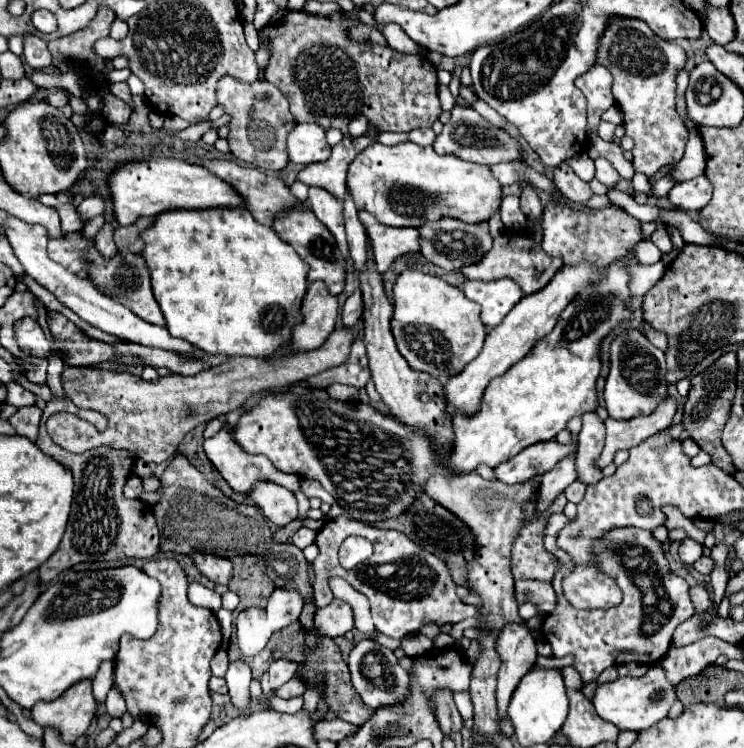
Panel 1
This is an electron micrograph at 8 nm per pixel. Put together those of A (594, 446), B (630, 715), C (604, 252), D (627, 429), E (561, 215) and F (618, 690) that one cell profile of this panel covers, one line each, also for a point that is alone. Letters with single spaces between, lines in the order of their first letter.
A
B F
C E
D

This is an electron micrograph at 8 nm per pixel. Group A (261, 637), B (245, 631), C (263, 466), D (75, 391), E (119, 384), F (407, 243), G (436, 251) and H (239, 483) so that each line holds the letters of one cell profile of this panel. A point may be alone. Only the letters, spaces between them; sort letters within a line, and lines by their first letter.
A B
C H
D E
F
G

